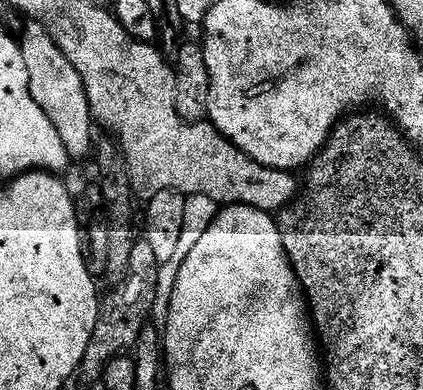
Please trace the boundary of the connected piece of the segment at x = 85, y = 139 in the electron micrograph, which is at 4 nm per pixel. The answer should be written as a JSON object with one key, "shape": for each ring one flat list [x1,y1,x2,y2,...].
{"shape":[[25,23,24,37,18,43,22,50,22,58,26,62,26,74,30,78,30,94,38,106,54,122,58,136,62,138,62,146,66,146,69,157,73,161,84,160,93,155,92,128,94,121,90,102,86,98,86,90,78,70,70,64,70,58,56,45,54,38,40,24]]}

